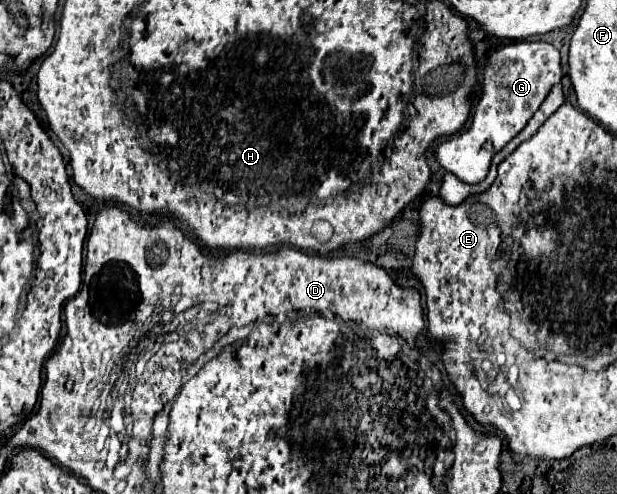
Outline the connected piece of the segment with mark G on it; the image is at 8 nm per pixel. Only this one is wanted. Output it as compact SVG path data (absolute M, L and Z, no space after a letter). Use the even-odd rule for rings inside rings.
M515 42L497 49L487 60L481 96L475 104L471 126L441 142L435 148L435 160L441 164L441 168L467 184L483 180L483 176L487 176L491 156L525 128L551 86L559 84L561 78L563 70L559 50L547 42Z

